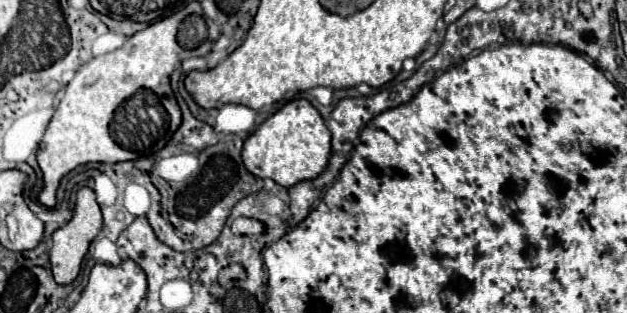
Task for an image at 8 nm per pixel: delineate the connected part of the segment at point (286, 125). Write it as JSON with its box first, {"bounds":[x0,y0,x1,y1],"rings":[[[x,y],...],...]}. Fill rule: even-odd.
{"bounds":[243,97,331,187],"rings":[[[303,97],[285,103],[271,115],[257,131],[253,131],[243,145],[243,163],[255,177],[271,177],[283,187],[291,187],[305,179],[319,177],[331,155],[331,133],[323,123],[319,111]]]}

